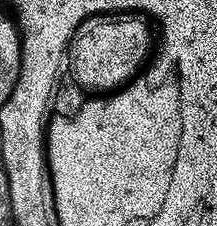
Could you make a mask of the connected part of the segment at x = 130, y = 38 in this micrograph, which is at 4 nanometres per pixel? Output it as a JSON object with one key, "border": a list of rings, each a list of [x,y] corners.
{"border":[[[96,16],[96,20],[88,20],[88,24],[76,30],[76,39],[66,53],[66,64],[72,67],[73,78],[82,87],[89,88],[89,93],[98,94],[128,76],[128,72],[132,72],[140,62],[140,56],[144,56],[144,51],[153,45],[154,33],[146,28],[146,24],[140,24],[140,20],[132,20],[132,16]]]}

